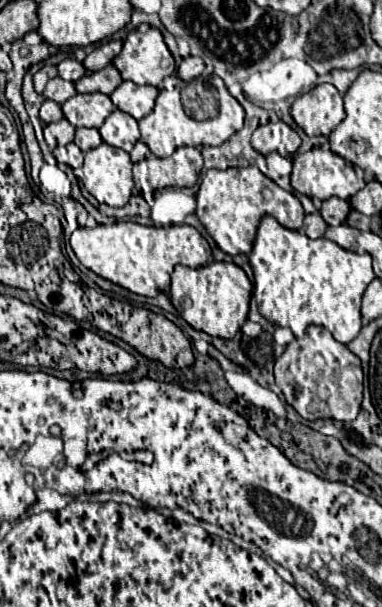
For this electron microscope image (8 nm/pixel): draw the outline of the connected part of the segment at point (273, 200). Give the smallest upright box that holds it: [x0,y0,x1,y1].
[196,166,304,256]

